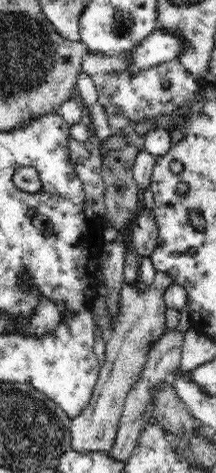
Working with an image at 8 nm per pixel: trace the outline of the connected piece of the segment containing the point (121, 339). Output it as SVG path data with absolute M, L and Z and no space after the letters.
M156 271L153 283L142 294L130 283L120 286L122 303L119 322L105 338L105 360L99 371L88 406L72 418L70 426L71 449L76 452L109 452L115 444L125 400L129 390L138 382L148 360L148 352L160 338L167 334L163 295L172 284L168 273Z

